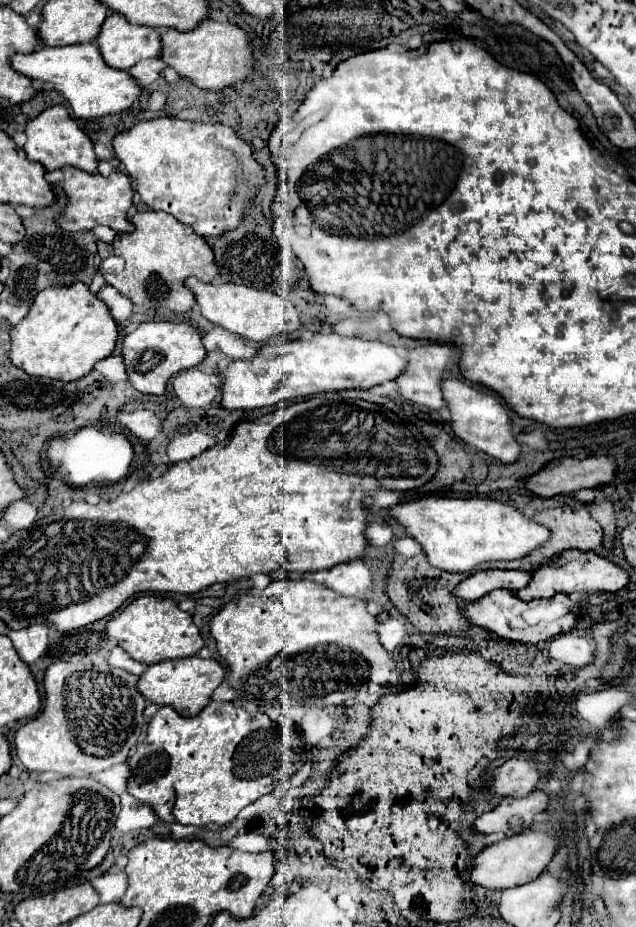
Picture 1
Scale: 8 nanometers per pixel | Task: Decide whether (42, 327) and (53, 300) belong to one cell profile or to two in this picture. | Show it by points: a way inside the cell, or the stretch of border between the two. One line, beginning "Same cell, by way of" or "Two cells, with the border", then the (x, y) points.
Same cell, by way of (47, 314)

